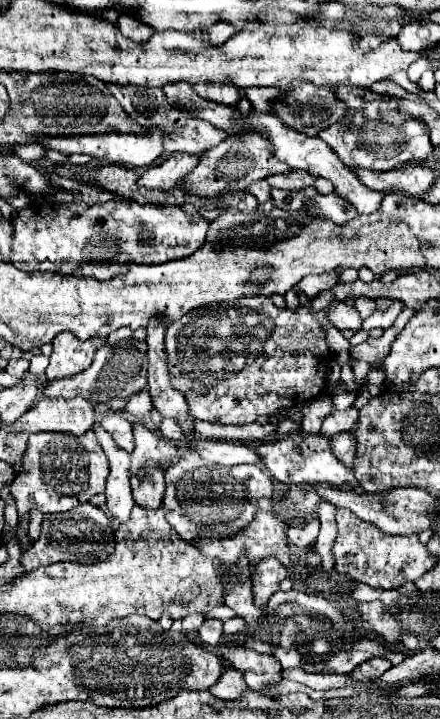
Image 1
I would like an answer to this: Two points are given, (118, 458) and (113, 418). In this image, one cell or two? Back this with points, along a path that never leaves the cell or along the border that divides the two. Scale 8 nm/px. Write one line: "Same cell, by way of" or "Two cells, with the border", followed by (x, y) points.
Two cells, with the border (101, 423), (102, 427), (112, 436), (112, 439), (114, 439), (116, 445), (118, 445), (120, 449), (126, 451), (126, 453), (130, 454)

